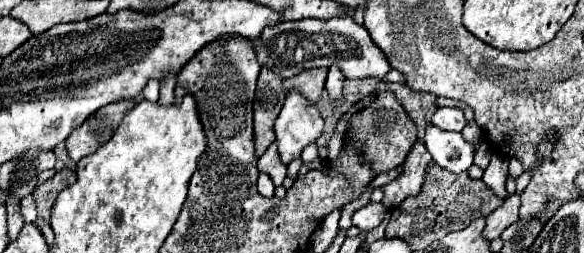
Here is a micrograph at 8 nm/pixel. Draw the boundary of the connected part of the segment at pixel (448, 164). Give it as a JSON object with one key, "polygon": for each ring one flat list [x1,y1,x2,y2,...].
{"polygon":[[426,115,426,135,424,145,428,147,434,163,450,173,464,173,474,163,476,145,466,141,462,133,442,131,430,123,430,115]]}

